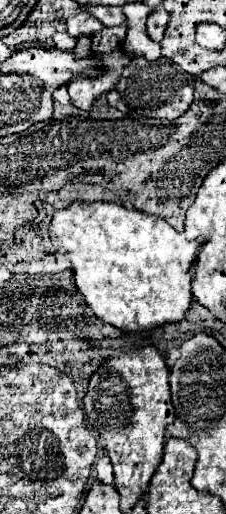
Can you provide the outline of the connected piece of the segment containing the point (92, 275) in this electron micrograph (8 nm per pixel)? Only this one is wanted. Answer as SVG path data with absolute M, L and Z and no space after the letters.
M73 202L69 208L55 212L49 234L53 244L61 248L71 260L77 290L85 296L93 314L107 324L125 332L143 332L167 324L177 324L189 312L193 302L191 266L197 256L197 244L189 242L163 218L109 202Z

